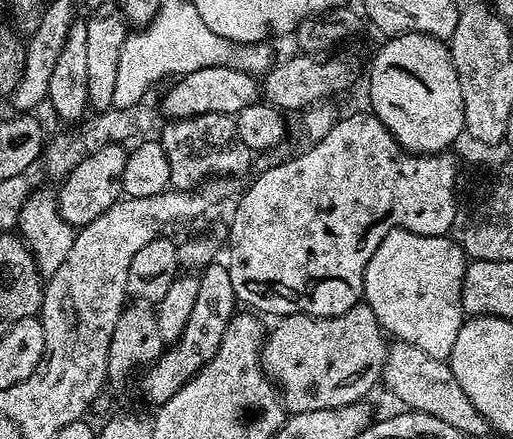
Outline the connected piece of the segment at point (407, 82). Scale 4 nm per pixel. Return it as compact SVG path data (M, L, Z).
M401 33L397 37L389 37L386 40L386 45L378 51L373 57L373 66L368 66L367 77L369 73L369 105L373 116L378 117L383 123L383 127L387 127L387 131L391 131L401 148L406 153L420 153L422 155L427 153L444 153L457 141L457 136L462 136L465 133L465 116L463 115L463 91L459 87L459 75L455 71L455 63L453 56L449 53L449 47L446 42L441 41L438 37L428 37L422 33Z

